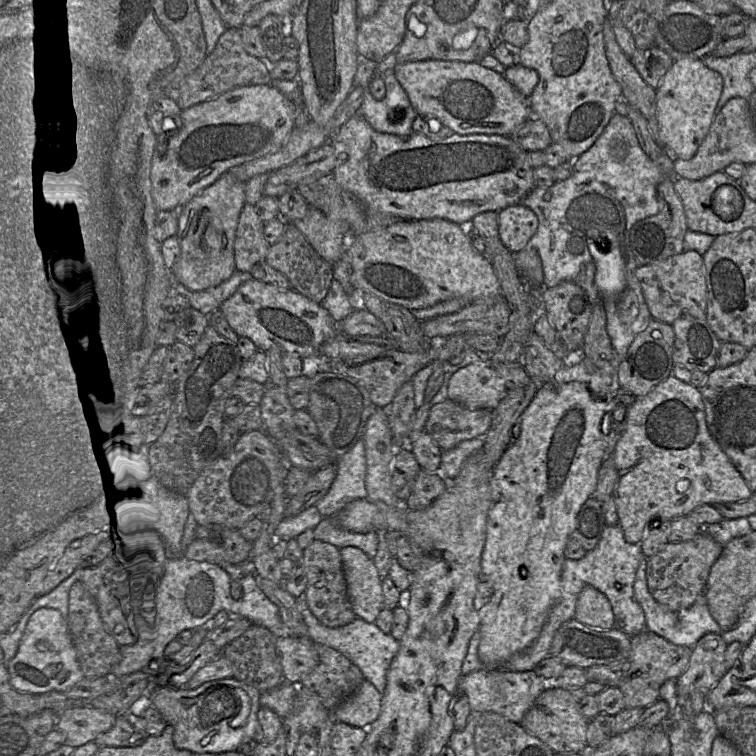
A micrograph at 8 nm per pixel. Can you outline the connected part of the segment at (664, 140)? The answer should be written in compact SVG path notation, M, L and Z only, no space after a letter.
M683 58L674 61L656 88L658 143L674 159L693 158L707 135L716 115L716 106L723 88L722 76L705 66L703 59Z

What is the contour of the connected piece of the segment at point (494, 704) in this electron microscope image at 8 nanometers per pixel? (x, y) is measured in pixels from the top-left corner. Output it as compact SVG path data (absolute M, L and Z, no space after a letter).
M483 668L463 676L458 691L466 695L471 711L495 712L509 721L520 724L525 713L533 706L539 695L556 686L556 679L547 679L535 674L534 670L518 672L509 669Z

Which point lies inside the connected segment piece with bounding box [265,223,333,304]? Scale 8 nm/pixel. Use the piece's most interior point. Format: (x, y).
(308, 274)

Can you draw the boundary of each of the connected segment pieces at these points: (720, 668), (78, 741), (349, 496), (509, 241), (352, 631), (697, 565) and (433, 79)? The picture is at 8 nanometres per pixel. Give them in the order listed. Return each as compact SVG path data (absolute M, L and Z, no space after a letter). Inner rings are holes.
M707 633L692 648L686 670L675 680L677 695L690 695L694 690L707 693L726 673L727 644L720 634Z
M89 705L67 708L57 718L55 728L64 735L64 745L72 748L94 742L98 735L108 731L116 716Z
M364 439L335 460L336 476L328 492L316 504L323 518L334 518L349 502L367 498Z
M522 204L509 206L498 212L499 238L503 245L515 254L525 249L536 233L538 217Z
M296 598L295 603L311 640L340 652L359 668L364 678L371 682L379 693L383 694L387 682L387 672L399 650L399 641L390 634L383 633L376 623L368 623L360 618L337 628L326 627L313 616L304 598Z
M704 531L689 541L666 543L646 560L648 591L656 602L671 611L679 611L692 606L697 597L705 592L710 569L721 555L723 548L723 545Z
M422 60L399 64L394 70L396 79L405 90L416 113L433 115L441 125L459 135L486 134L510 136L532 117L528 99L504 77L479 62Z

